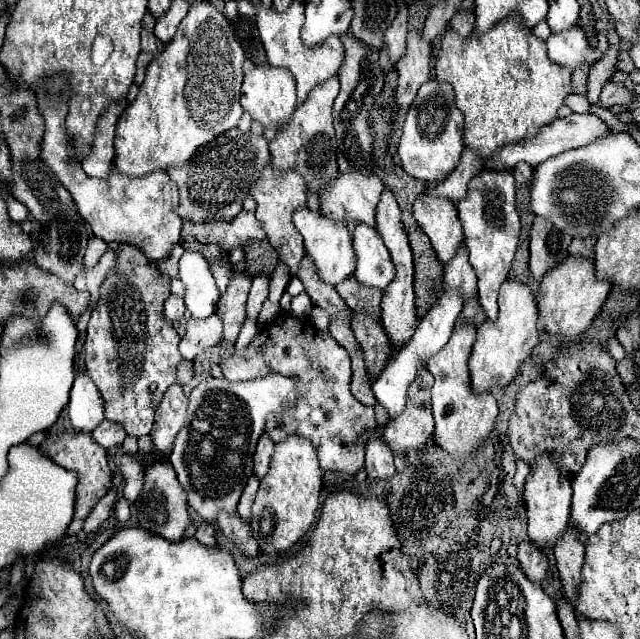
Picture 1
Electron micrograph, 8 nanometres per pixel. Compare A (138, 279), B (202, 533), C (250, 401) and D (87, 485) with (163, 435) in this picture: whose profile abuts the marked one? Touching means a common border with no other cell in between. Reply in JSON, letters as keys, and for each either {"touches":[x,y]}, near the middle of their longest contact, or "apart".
{"A":{"touches":[157,406]},"B":"apart","C":{"touches":[181,428]},"D":"apart"}

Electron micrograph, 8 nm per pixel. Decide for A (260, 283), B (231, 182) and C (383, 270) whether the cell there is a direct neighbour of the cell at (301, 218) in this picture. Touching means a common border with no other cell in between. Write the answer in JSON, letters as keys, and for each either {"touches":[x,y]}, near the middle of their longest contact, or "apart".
{"A":"apart","B":"apart","C":{"touches":[355,253]}}

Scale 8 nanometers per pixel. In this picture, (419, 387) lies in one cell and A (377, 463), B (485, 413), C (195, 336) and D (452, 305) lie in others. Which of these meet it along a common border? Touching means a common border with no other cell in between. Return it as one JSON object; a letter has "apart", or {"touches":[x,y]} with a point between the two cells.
{"A":{"touches":[388,445]},"B":{"touches":[430,398]},"C":"apart","D":{"touches":[406,393]}}

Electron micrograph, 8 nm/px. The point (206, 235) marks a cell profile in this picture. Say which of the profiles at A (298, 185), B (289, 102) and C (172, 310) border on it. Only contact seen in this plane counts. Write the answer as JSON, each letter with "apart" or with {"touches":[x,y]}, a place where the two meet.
{"A":{"touches":[261,224]},"B":"apart","C":"apart"}

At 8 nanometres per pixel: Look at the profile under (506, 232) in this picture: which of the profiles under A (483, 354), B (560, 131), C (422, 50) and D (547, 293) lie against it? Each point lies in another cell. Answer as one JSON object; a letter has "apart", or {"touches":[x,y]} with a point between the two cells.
{"A":{"touches":[497,302]},"B":{"touches":[497,171]},"C":"apart","D":"apart"}

